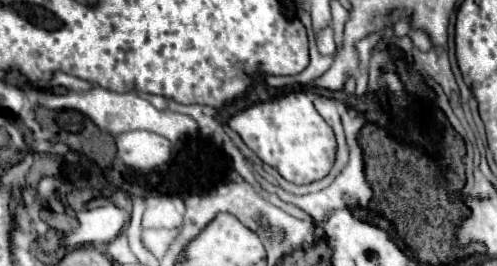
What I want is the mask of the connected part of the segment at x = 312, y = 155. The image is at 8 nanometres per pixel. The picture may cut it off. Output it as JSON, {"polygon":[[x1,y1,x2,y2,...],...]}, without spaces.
{"polygon":[[305,91,290,92,273,98,269,103,251,105,231,117,229,127,241,135,245,145,253,149,263,163,271,163,271,167,275,167,283,177,303,177,299,183,323,179,335,161,333,129,315,111]]}

